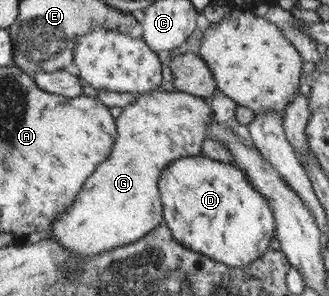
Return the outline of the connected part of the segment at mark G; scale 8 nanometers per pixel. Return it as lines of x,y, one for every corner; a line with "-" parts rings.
168,87
136,95
132,103
121,110
115,121
116,138
110,154
90,174
76,194
72,206
58,214
50,224
48,238
58,241
76,257
92,257
106,249
133,243
142,238
162,221
162,209
157,181
166,165
173,160
193,157
200,153
200,144
208,138
208,122
213,110
206,98
180,91
168,91

